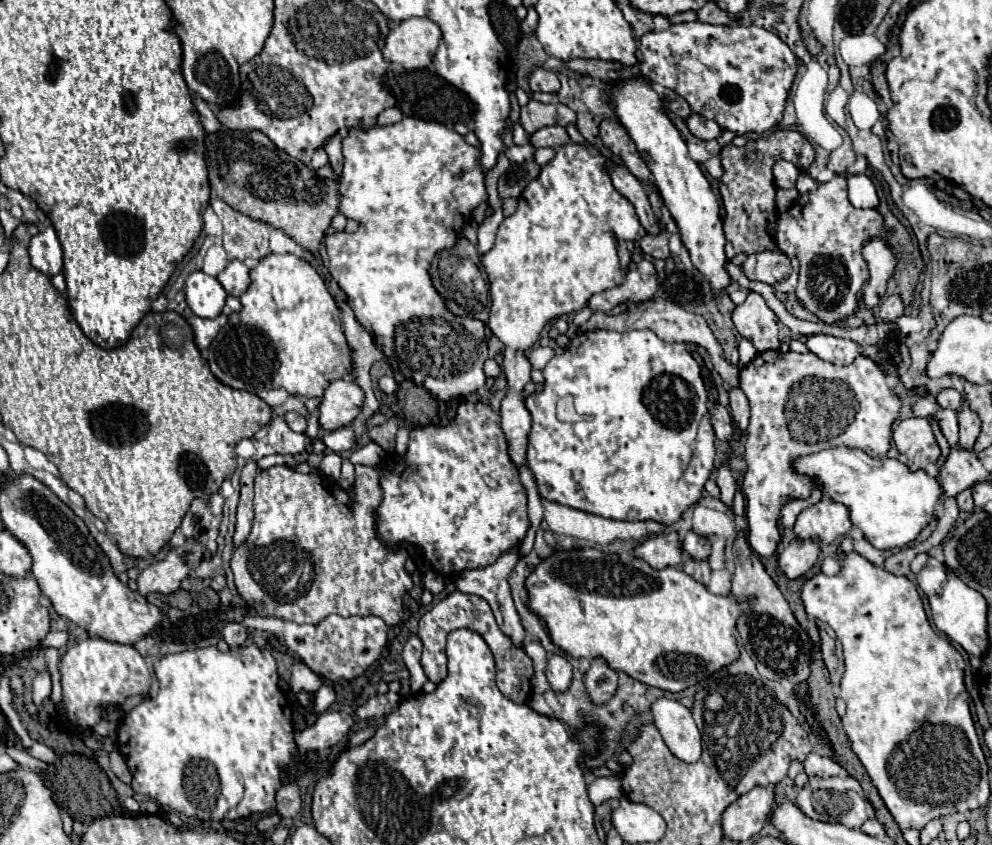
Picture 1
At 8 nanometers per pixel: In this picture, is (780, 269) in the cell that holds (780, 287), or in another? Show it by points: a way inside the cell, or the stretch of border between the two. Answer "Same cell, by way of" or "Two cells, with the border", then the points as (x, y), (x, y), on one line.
Two cells, with the border (773, 286), (775, 286), (776, 283), (781, 282), (782, 280), (790, 278), (792, 273), (792, 262), (790, 261), (790, 257)

